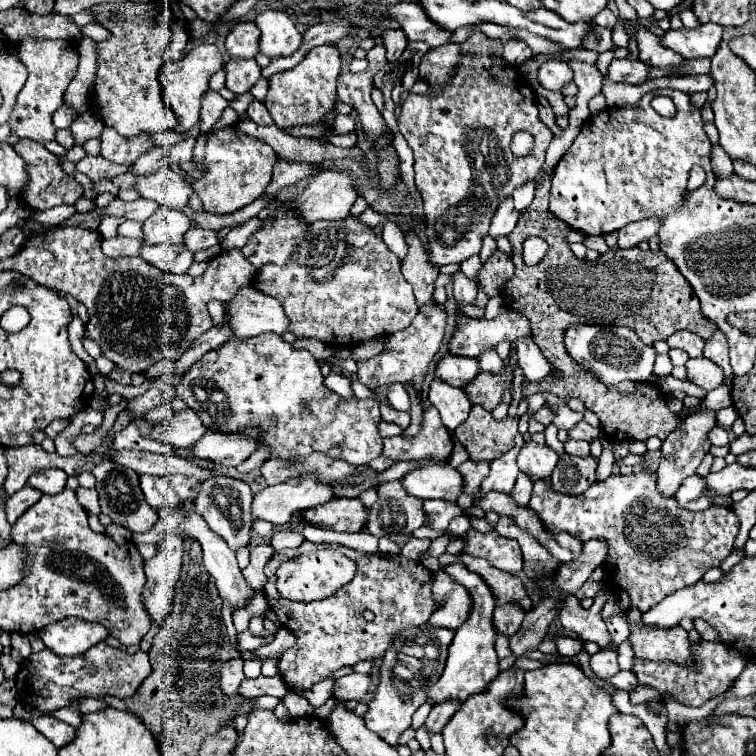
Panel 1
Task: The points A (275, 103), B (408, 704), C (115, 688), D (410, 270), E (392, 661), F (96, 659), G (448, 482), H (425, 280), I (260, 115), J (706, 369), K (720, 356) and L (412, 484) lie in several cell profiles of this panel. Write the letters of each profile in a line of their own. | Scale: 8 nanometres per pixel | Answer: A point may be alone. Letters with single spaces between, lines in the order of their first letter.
A
B E
C F
D H
G L
I
J
K

